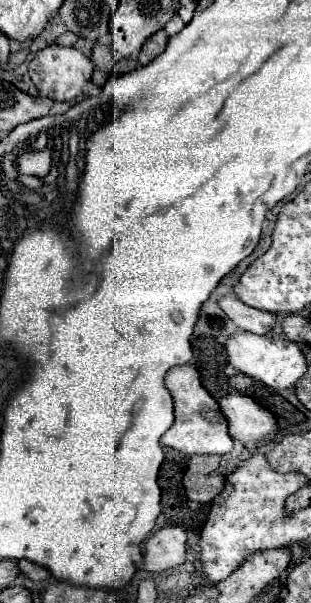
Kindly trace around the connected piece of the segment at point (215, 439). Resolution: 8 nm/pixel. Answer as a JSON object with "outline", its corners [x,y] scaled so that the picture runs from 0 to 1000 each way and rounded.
{"outline":[[[608,602],[543,612],[543,619],[531,622],[531,642],[550,648],[556,665],[563,665],[563,701],[518,725],[518,738],[569,745],[595,755],[653,755],[653,751],[723,755],[723,751],[743,751],[749,728],[730,718],[723,692],[704,678],[704,668],[646,638],[633,612]]]}

